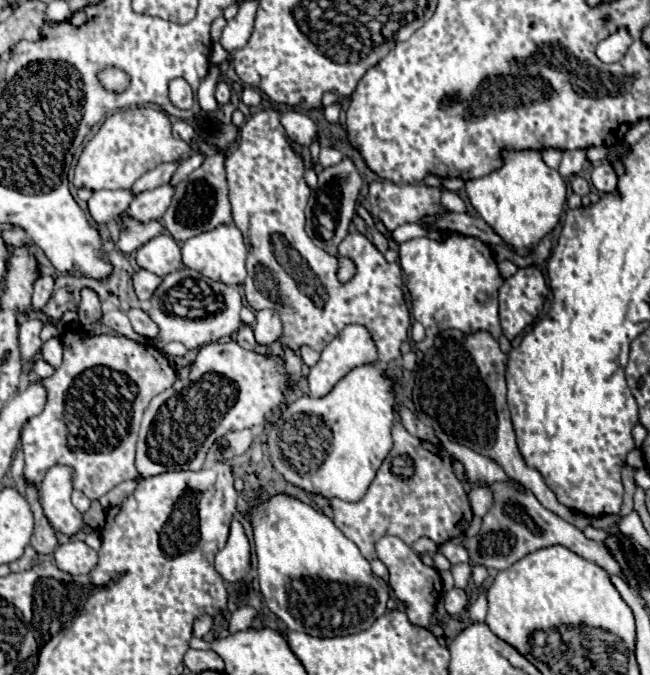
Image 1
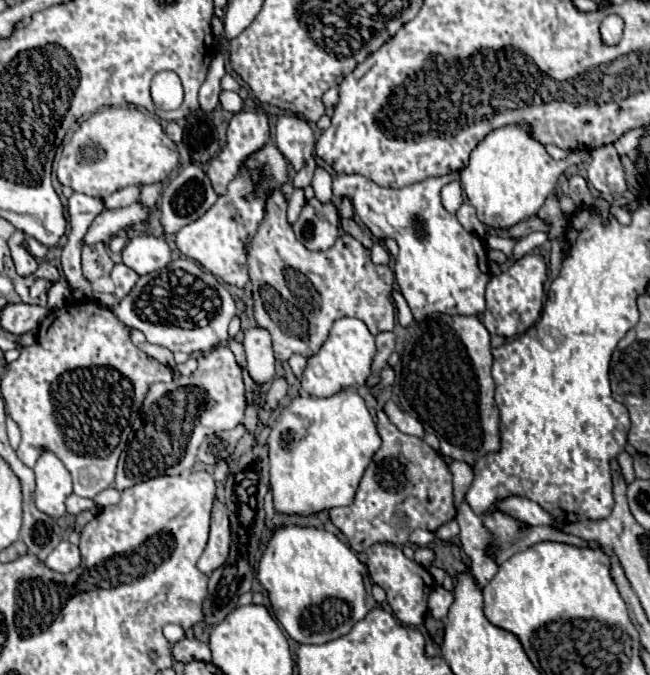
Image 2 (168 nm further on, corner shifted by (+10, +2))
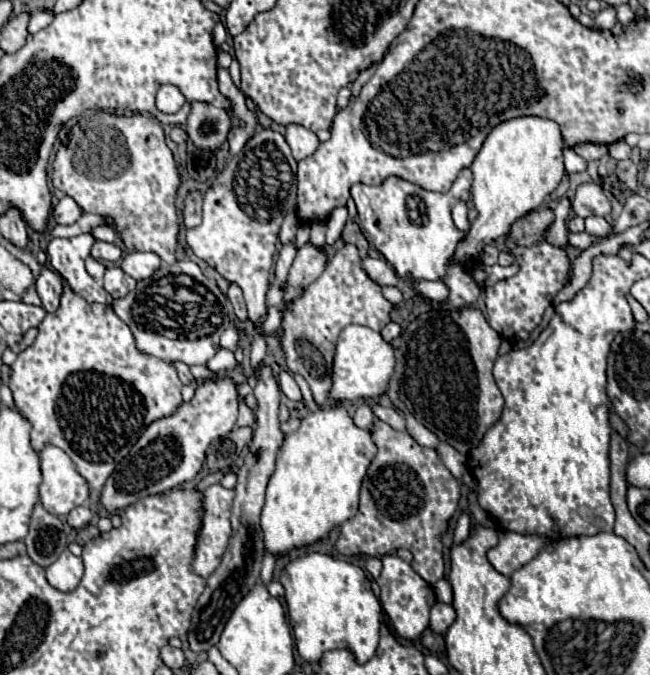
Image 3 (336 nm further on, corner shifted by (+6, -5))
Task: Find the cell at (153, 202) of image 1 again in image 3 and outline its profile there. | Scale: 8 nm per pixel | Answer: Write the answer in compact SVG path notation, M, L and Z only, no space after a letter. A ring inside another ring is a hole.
M82 233L72 239L52 239L46 253L50 265L66 279L74 293L78 293L82 299L90 303L110 305L112 303L110 293L84 269L84 261L90 255L94 241L96 239L92 233Z

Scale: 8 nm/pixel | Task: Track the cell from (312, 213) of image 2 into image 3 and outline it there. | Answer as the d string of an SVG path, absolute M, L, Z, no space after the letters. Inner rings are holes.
M310 241L298 249L296 253L296 259L290 267L290 275L288 275L288 289L286 289L286 297L284 301L290 301L294 299L302 287L306 287L308 283L312 283L326 267L328 263L328 253L326 253L326 247L316 247L312 245Z

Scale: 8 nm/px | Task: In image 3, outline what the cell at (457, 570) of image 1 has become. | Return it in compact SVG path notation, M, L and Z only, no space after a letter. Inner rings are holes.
M446 579L438 581L438 583L434 585L434 591L436 591L436 599L438 599L438 601L442 601L442 603L452 603L452 587L450 587L450 583L448 583Z

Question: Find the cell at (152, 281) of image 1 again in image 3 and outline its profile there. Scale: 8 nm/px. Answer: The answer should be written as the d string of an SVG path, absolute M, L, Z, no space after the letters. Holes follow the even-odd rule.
M110 267L104 275L104 289L114 297L126 297L126 293L134 291L136 289L136 281L126 275L120 267Z

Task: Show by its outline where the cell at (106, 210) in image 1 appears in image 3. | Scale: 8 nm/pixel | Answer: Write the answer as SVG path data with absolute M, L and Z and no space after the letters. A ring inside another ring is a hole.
M64 197L60 199L58 207L54 207L54 219L60 225L72 225L82 217L82 209L80 205L72 199L72 197Z

